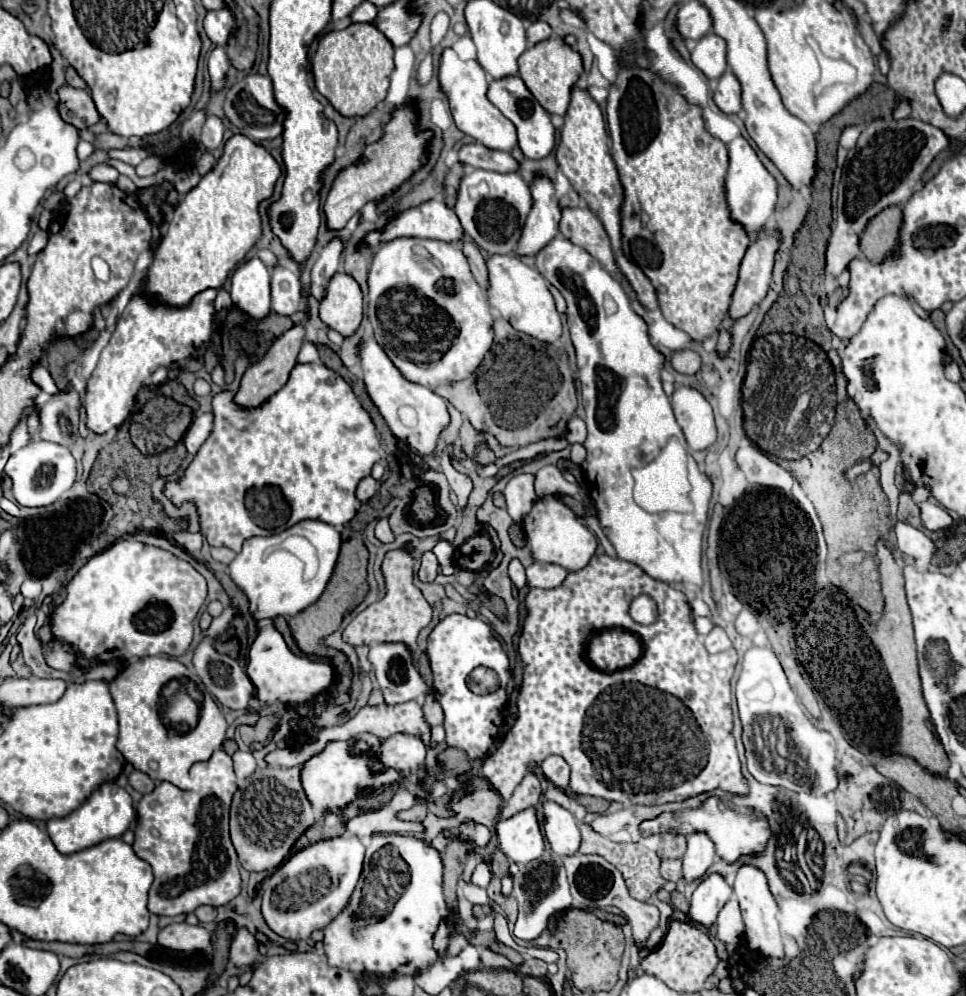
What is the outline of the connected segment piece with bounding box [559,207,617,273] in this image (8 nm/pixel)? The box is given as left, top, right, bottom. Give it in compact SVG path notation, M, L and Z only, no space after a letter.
M565 207L561 211L559 231L571 243L583 247L591 253L609 273L617 273L609 237L597 219L597 215L587 207Z

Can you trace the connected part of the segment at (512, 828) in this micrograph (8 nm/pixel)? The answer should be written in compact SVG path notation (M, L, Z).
M535 807L523 809L509 819L499 819L497 837L501 851L519 865L541 857L545 849L545 839Z

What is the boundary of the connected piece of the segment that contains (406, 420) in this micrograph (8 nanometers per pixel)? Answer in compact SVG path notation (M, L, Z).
M375 341L359 343L359 359L363 367L363 381L365 381L367 393L377 405L383 419L387 421L393 435L397 439L407 441L421 457L433 455L433 451L437 449L441 431L449 425L447 403L429 387L409 383Z

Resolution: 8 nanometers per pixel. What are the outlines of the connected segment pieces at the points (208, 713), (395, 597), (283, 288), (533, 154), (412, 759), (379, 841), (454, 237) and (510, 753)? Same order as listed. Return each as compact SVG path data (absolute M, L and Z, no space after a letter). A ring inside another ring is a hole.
M143 657L133 663L129 663L109 685L111 695L117 707L119 715L119 741L117 749L123 753L123 757L139 771L147 773L151 779L169 781L181 789L189 789L189 767L197 761L207 761L215 749L219 749L225 741L225 729L227 723L213 701L213 697L205 691L205 701L201 705L199 721L197 725L184 734L175 733L171 735L169 729L161 723L157 705L161 689L171 679L191 679L199 683L199 677L191 673L183 663L171 657Z
M389 551L381 569L387 583L387 595L381 601L369 605L347 625L343 631L343 641L353 647L371 643L405 643L405 647L409 647L415 657L417 635L425 625L431 623L431 607L423 599L421 591L413 585L413 557L407 551Z
M277 265L271 277L271 307L279 315L295 315L303 307L301 275L289 267Z
M515 75L515 77L505 77L505 79L499 79L499 81L493 81L489 85L487 97L509 121L515 123L517 135L519 135L519 147L525 153L525 157L543 159L553 151L553 147L555 147L555 127L551 123L551 115L531 95L531 91L525 87L521 77Z
M391 735L381 743L379 759L401 773L415 771L425 761L425 743L417 735Z
M373 835L361 879L349 905L325 927L325 953L333 967L359 975L417 975L447 951L451 925L443 899L441 853L423 837Z
M427 201L415 209L407 209L397 219L389 221L383 231L371 231L365 237L367 247L375 247L379 241L391 241L395 237L423 237L441 241L461 241L463 229L453 209L443 201Z
M595 555L589 565L577 573L569 573L565 577L565 581L561 583L561 587L553 587L553 589L529 589L527 597L525 597L525 605L527 605L527 617L523 621L523 629L521 629L521 637L519 637L519 655L521 661L525 663L525 671L523 671L523 683L519 688L517 695L517 721L513 725L513 729L509 731L509 735L503 739L503 743L483 761L483 777L493 785L493 789L507 801L513 795L513 789L519 785L519 781L525 777L525 773L529 771L529 765L535 761L537 749L539 749L539 761L543 761L547 755L561 755L571 768L569 789L575 795L593 795L593 797L603 797L607 801L619 801L625 805L661 805L661 803L669 803L669 801L683 801L687 797L695 797L699 793L705 791L713 791L713 789L723 789L723 791L731 791L735 795L745 795L747 793L747 781L741 775L741 763L737 757L737 749L735 749L735 739L731 735L731 727L733 727L733 711L731 711L731 677L735 671L735 663L737 663L737 653L735 649L727 649L727 669L723 665L723 655L711 655L707 653L707 649L703 647L703 643L699 641L699 635L693 627L693 615L691 615L691 607L685 599L685 595L677 589L673 589L671 585L663 583L663 581L655 581L649 575L643 573L643 569L639 569L637 565L623 561L623 559L615 559L609 555ZM647 593L657 601L659 607L659 619L653 625L639 625L629 617L629 605L631 601L641 595ZM613 627L621 627L633 635L637 635L641 639L641 643L645 645L643 655L639 657L639 661L635 661L631 667L625 669L617 669L613 673L605 673L595 669L587 659L585 659L585 651L587 651L587 643L593 635L597 635L603 629L613 629Z

